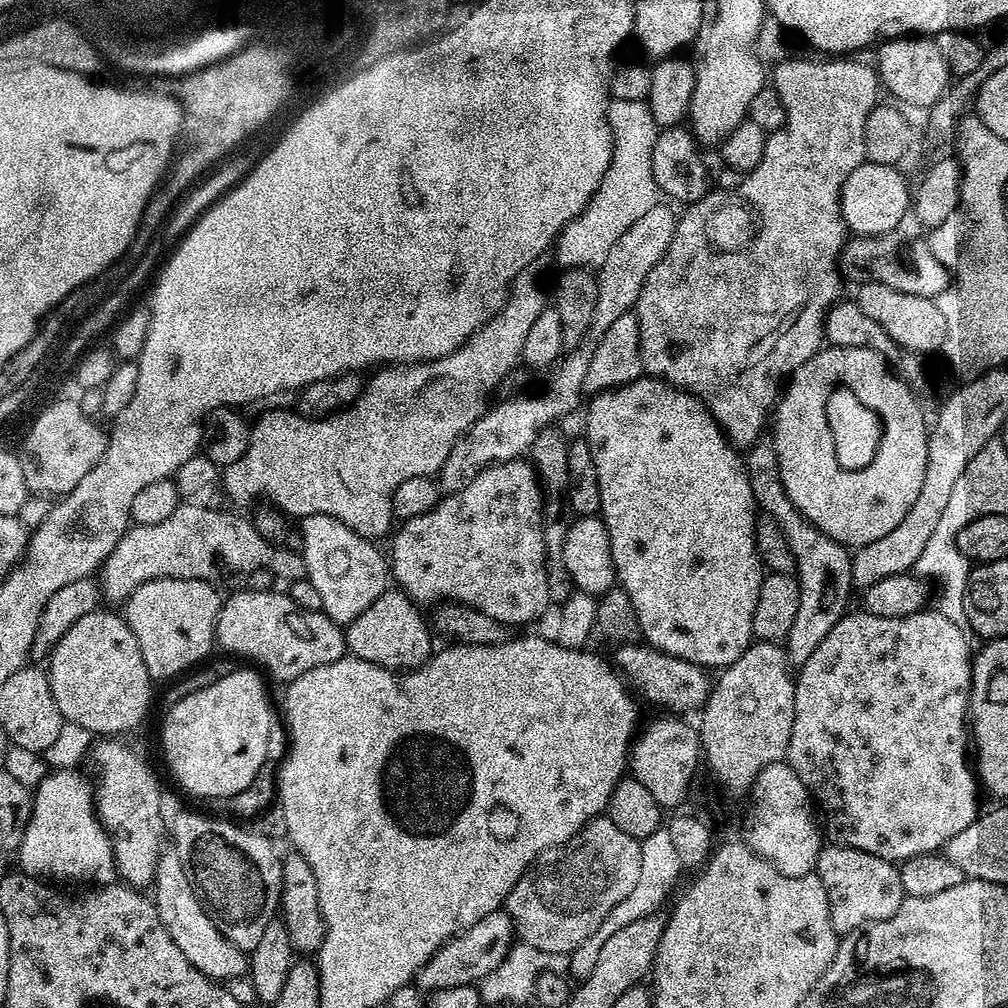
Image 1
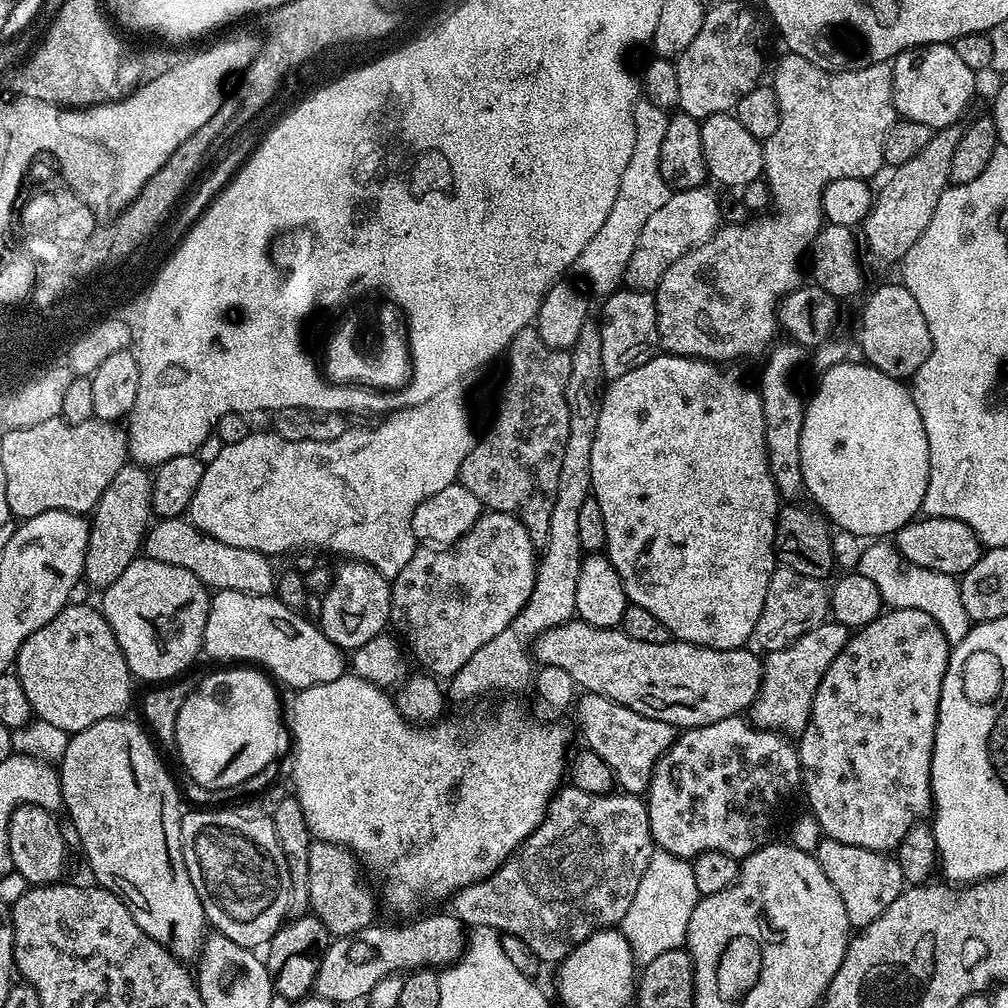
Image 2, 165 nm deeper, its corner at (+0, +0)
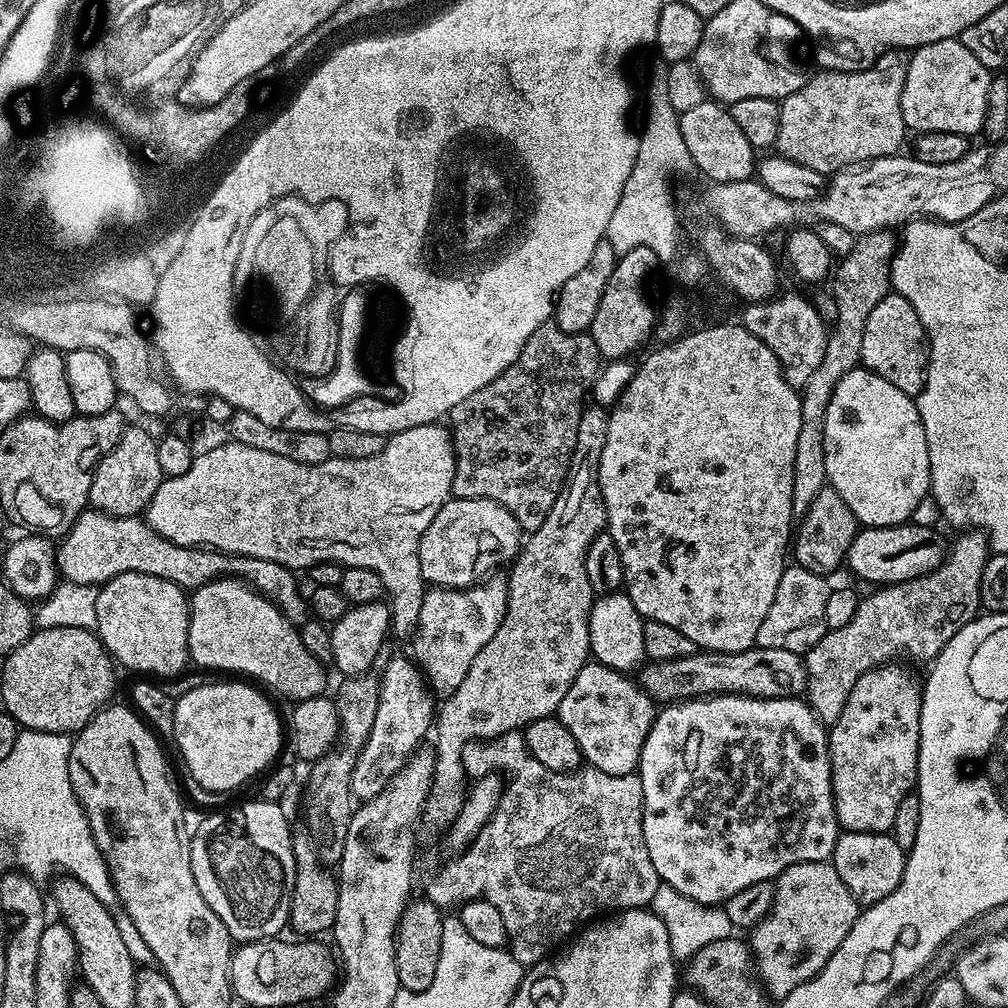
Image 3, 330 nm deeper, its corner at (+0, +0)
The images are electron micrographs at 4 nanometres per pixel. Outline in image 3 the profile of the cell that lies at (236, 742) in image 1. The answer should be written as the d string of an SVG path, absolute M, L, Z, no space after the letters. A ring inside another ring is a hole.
M248 682L240 683L244 684L200 684L197 688L175 697L174 730L171 739L176 740L176 748L192 775L191 783L202 786L206 792L227 794L242 787L280 752L279 714L272 709L271 702L263 696L265 693L259 687Z

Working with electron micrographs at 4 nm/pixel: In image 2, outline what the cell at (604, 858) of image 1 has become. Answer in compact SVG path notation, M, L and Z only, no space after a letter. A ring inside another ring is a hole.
M571 786L561 787L556 795L553 796L551 802L548 803L548 813L544 815L542 823L525 838L524 843L513 852L508 861L495 874L488 876L484 880L474 882L455 893L450 900L450 903L452 903L451 911L466 926L471 926L472 928L490 926L496 932L505 936L513 936L522 942L526 942L526 946L530 946L530 950L534 950L534 954L538 954L541 962L548 962L548 960L553 960L553 962L562 961L581 942L586 938L590 938L590 934L599 932L602 928L611 928L619 925L620 919L626 914L626 910L630 910L630 902L634 902L634 894L638 894L638 882L642 882L642 874L646 874L646 866L650 862L654 851L654 841L650 830L647 803L636 794L616 795L586 794L586 790L578 790Z

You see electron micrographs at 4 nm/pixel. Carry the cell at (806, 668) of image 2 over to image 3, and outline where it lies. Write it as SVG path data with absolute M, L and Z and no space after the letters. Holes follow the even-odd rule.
M964 530L959 533L960 536L946 552L946 559L934 569L933 572L927 572L925 576L919 576L913 580L907 580L901 584L889 584L887 586L877 587L867 597L866 595L861 599L858 610L854 610L854 618L850 618L850 622L846 622L846 626L841 628L834 628L825 632L819 642L811 648L811 650L804 656L804 668L808 671L808 687L806 689L806 703L814 710L814 714L826 726L838 722L838 714L842 714L842 706L846 706L846 698L850 698L850 690L854 690L854 682L858 682L858 678L862 678L862 674L866 674L871 668L879 668L880 665L895 661L897 658L904 658L900 656L909 656L912 660L925 660L931 662L936 659L937 654L946 646L946 642L950 642L950 638L954 638L954 634L958 634L958 630L962 630L962 626L966 626L970 621L976 619L978 613L981 611L982 605L980 603L980 582L982 580L982 570L986 566L990 555L988 547L988 537L979 530Z

